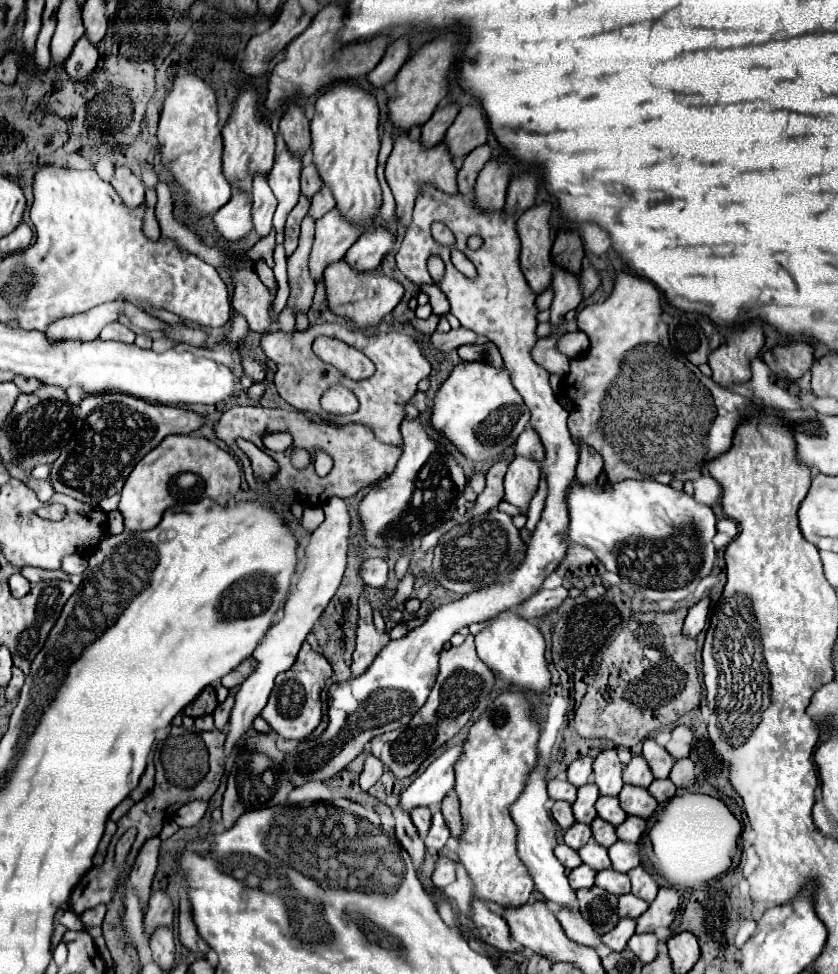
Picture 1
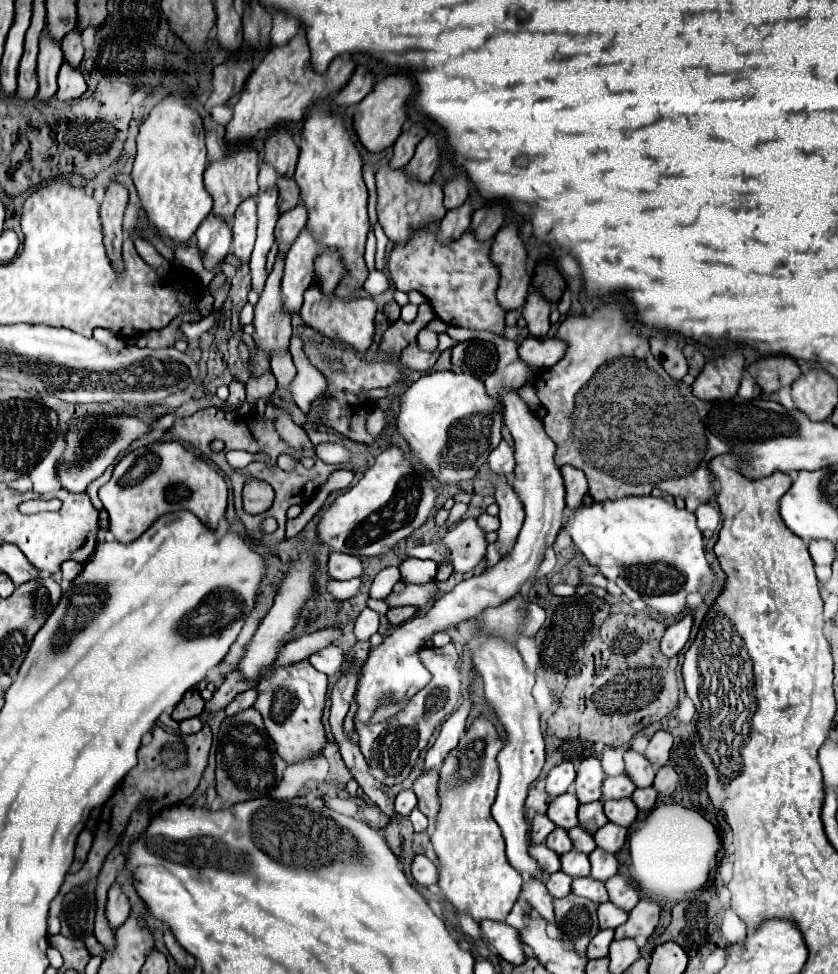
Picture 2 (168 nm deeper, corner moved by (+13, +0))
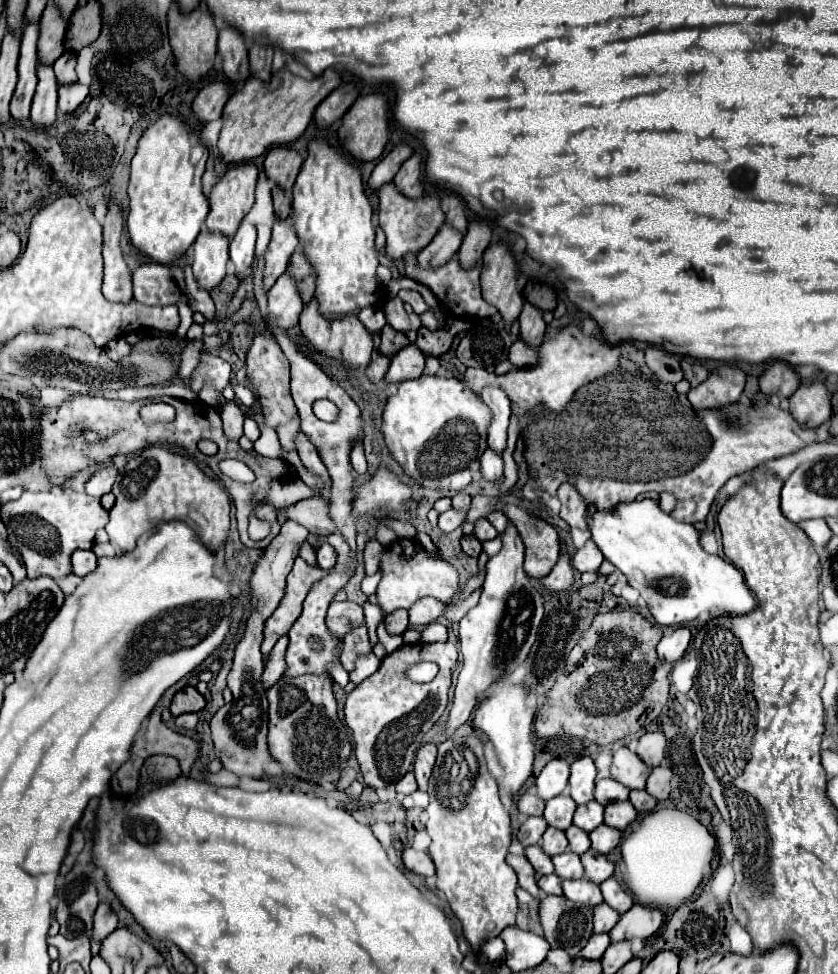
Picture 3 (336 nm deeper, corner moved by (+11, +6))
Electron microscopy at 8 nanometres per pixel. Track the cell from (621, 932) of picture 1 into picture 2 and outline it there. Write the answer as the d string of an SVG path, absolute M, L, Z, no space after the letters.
M599 930L597 936L589 942L587 958L605 958L609 954L609 944L613 942L613 930Z

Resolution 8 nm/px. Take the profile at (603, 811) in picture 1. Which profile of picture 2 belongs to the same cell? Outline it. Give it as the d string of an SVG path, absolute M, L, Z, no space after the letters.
M591 802L591 804L579 806L577 818L579 818L579 826L589 834L595 834L601 826L605 826L609 822L605 812L603 812L603 804L601 802Z

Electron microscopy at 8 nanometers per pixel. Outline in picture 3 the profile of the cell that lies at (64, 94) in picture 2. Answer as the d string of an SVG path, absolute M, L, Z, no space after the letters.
M75 82L71 86L59 86L59 108L65 112L65 114L71 114L79 108L79 104L87 98L87 92L89 88Z

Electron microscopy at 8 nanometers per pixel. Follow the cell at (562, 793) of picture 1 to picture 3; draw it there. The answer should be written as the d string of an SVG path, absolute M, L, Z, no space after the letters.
M527 792L527 794L523 794L523 796L519 798L519 804L517 804L517 806L519 806L519 812L525 814L525 816L543 816L545 800L539 798L537 794Z

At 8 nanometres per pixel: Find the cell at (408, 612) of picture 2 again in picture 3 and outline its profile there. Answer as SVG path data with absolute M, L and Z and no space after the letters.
M395 610L393 614L387 614L385 618L385 626L389 630L389 634L403 634L407 630L407 612L405 610Z

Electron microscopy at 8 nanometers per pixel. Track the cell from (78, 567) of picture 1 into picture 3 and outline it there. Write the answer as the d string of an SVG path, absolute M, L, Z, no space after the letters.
M75 550L71 556L71 564L73 564L73 574L85 576L95 570L97 556L91 550Z

